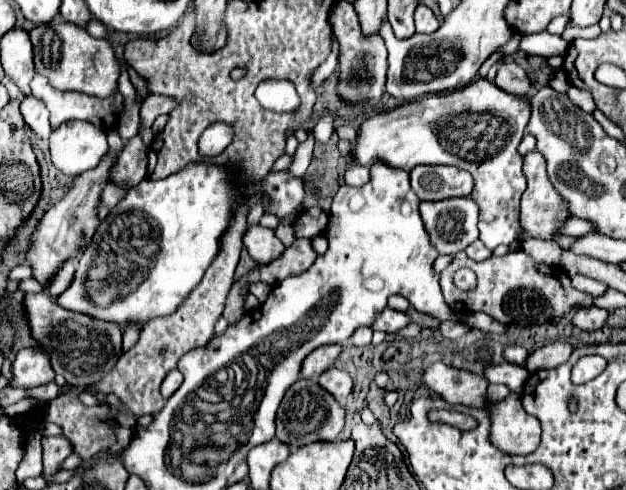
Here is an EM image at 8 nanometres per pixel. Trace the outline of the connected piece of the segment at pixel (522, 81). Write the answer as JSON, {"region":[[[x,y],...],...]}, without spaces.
{"region":[[[515,62],[508,65],[503,64],[498,69],[495,83],[513,95],[529,95],[531,93],[531,79],[527,77],[525,70]]]}

